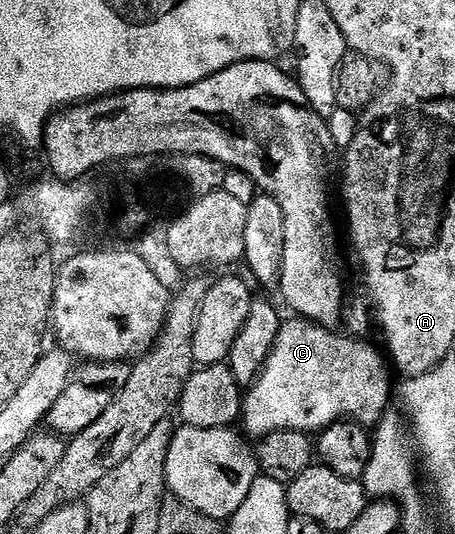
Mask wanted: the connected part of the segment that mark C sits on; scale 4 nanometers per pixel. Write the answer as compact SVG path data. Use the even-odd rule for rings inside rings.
M291 318L288 324L287 321L280 323L275 344L268 352L267 359L262 361L262 371L243 396L241 424L244 424L254 438L262 438L285 429L315 434L330 424L338 424L340 420L349 420L364 426L379 423L393 395L392 373L389 371L388 361L374 343L362 338L352 338L347 334L342 335L338 336L330 327L312 324L302 318Z

